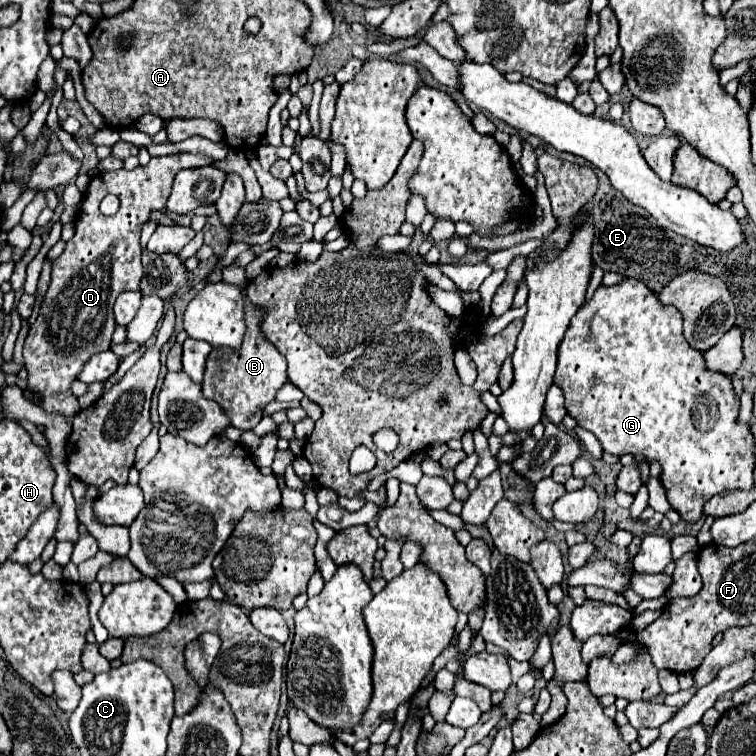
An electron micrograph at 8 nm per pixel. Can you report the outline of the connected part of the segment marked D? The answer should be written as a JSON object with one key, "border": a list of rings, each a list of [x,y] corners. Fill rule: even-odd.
{"border":[[[176,153],[166,157],[154,157],[146,167],[136,167],[134,171],[118,169],[118,171],[106,171],[94,175],[90,183],[90,191],[86,201],[80,207],[80,213],[76,217],[76,235],[68,241],[64,253],[52,263],[52,283],[48,293],[44,295],[44,301],[40,305],[40,315],[36,323],[30,327],[28,337],[24,341],[24,363],[28,369],[28,387],[32,391],[38,391],[44,401],[42,409],[46,411],[60,411],[70,421],[80,411],[78,399],[68,391],[70,383],[78,377],[82,371],[86,359],[90,359],[94,353],[106,351],[110,347],[112,333],[116,329],[114,321],[114,301],[122,291],[136,291],[140,287],[142,279],[142,263],[140,263],[140,229],[148,221],[152,211],[164,211],[166,209],[166,195],[170,195],[170,187],[174,181],[174,175],[180,169],[196,169],[212,165],[214,159],[202,153]],[[114,193],[120,199],[118,213],[106,217],[98,211],[100,201],[104,195]]]}

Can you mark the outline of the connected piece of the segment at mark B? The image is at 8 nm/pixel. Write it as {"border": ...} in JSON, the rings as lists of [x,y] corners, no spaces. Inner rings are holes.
{"border":[[[244,295],[244,301],[246,301],[246,327],[248,329],[246,329],[242,347],[238,351],[228,349],[228,347],[212,349],[212,353],[208,355],[208,361],[206,361],[206,373],[204,373],[204,381],[202,381],[204,397],[216,401],[222,407],[222,411],[226,411],[226,415],[230,415],[230,425],[236,429],[242,429],[242,431],[254,429],[260,423],[260,419],[264,417],[264,407],[276,399],[276,391],[288,381],[286,379],[286,359],[282,359],[278,349],[274,349],[274,345],[270,345],[260,331],[260,317],[262,317],[260,309],[254,307],[246,299],[246,295]]]}

